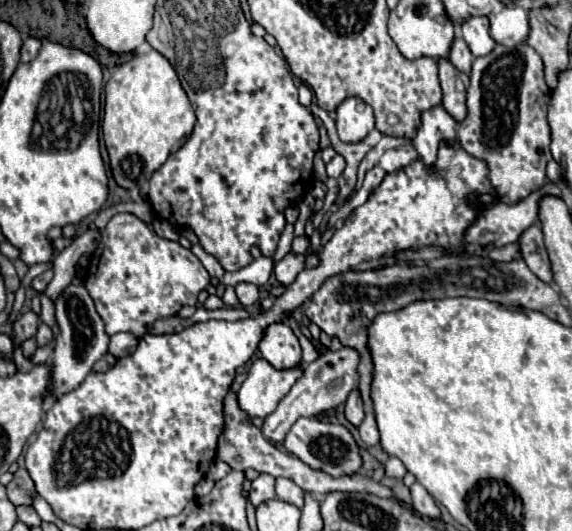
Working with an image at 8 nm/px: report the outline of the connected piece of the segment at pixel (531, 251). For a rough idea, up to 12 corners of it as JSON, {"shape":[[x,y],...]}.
{"shape":[[531,224],[519,238],[521,256],[535,276],[553,284],[543,232]]}

